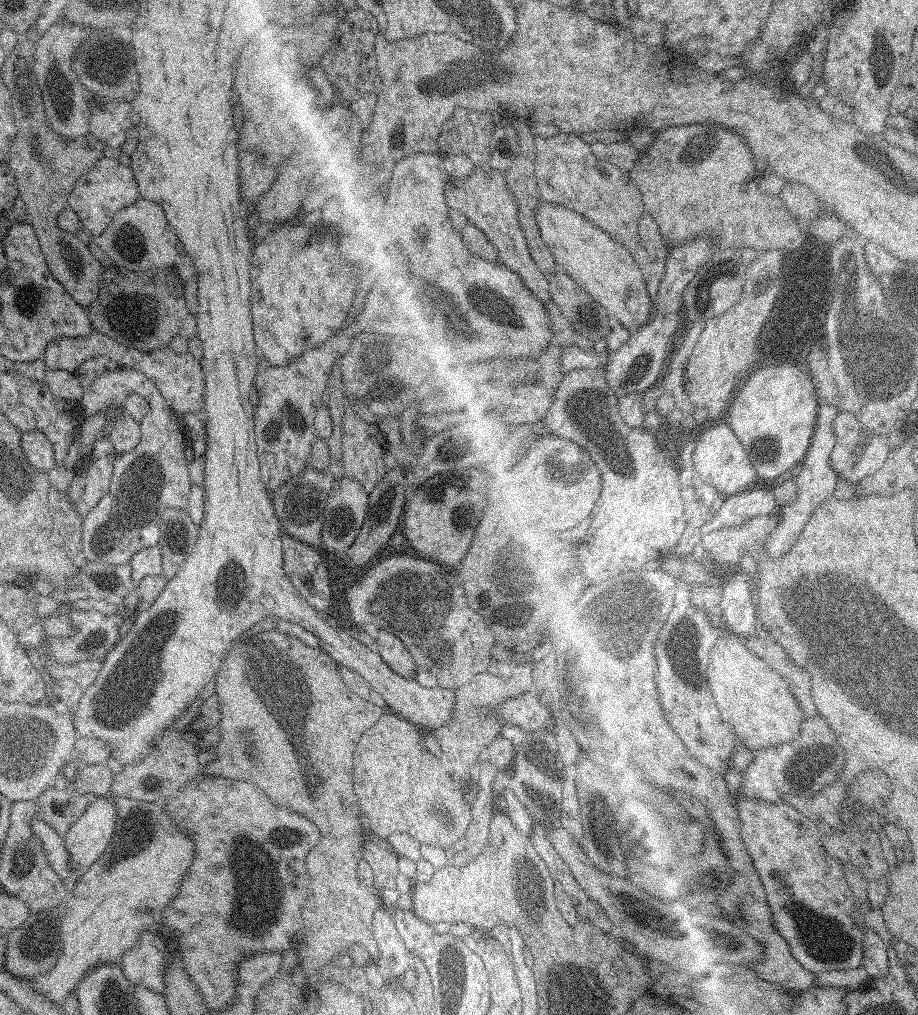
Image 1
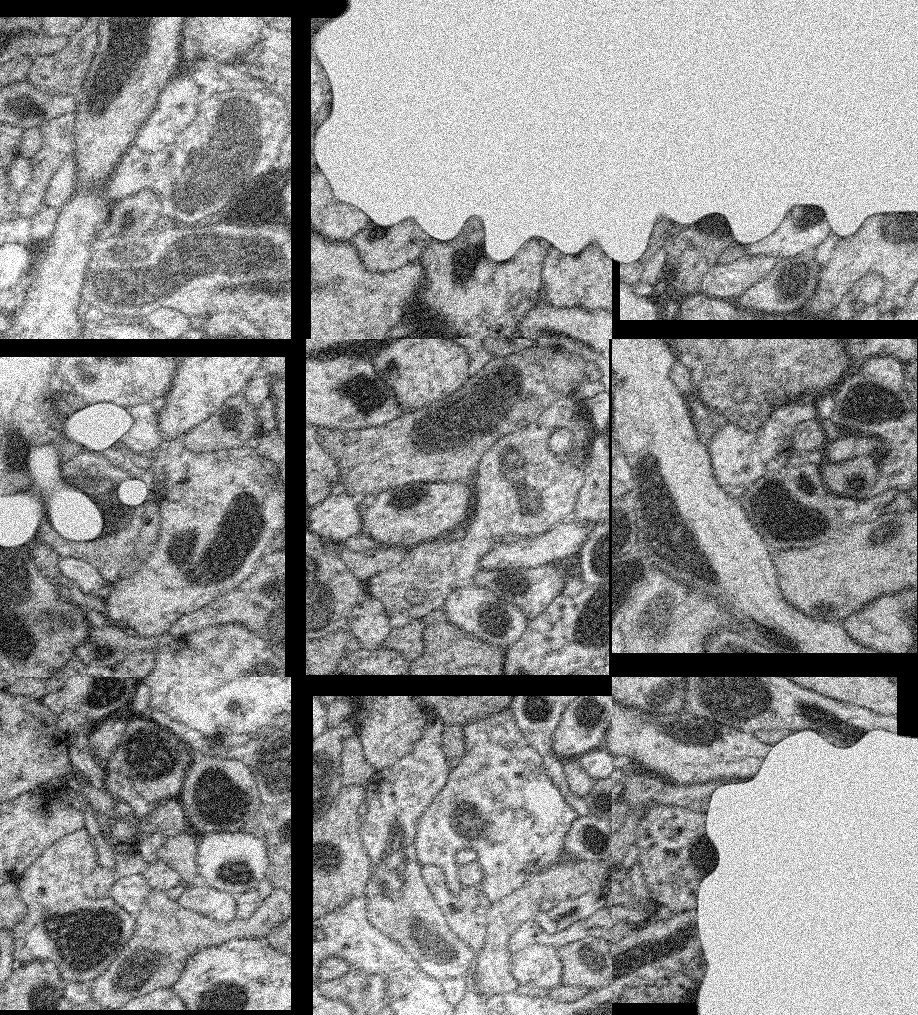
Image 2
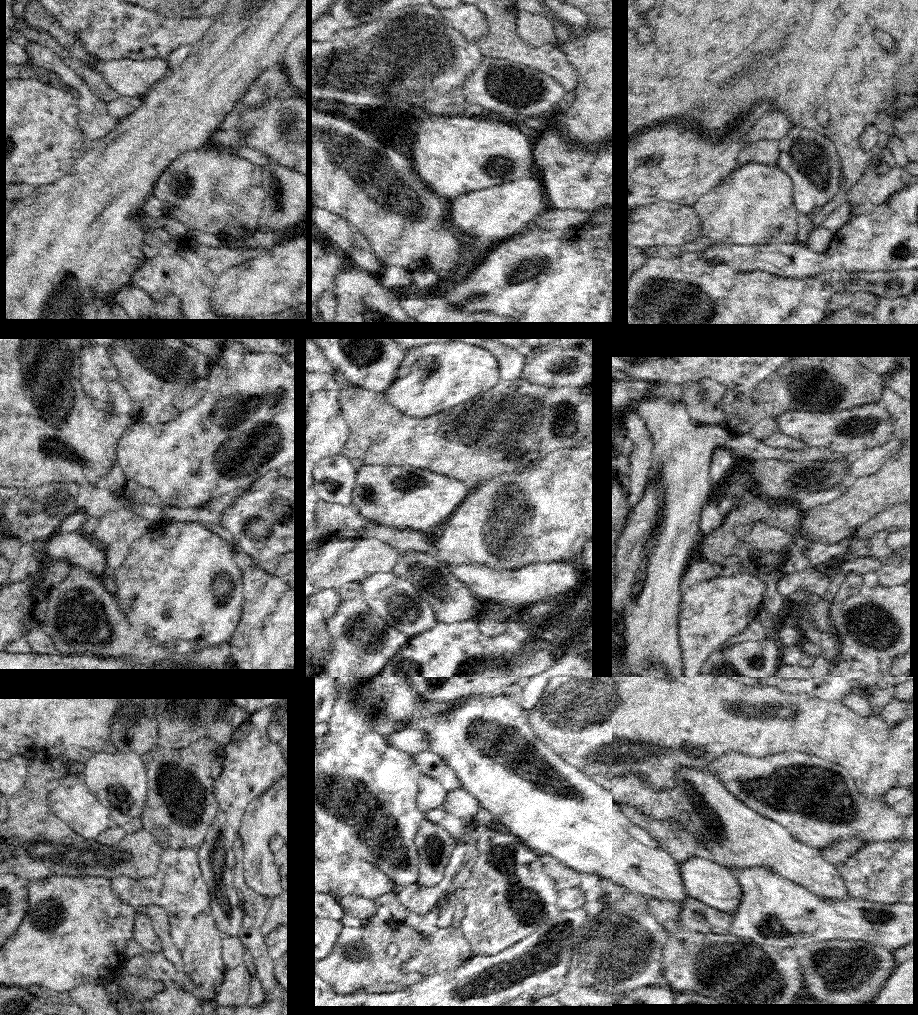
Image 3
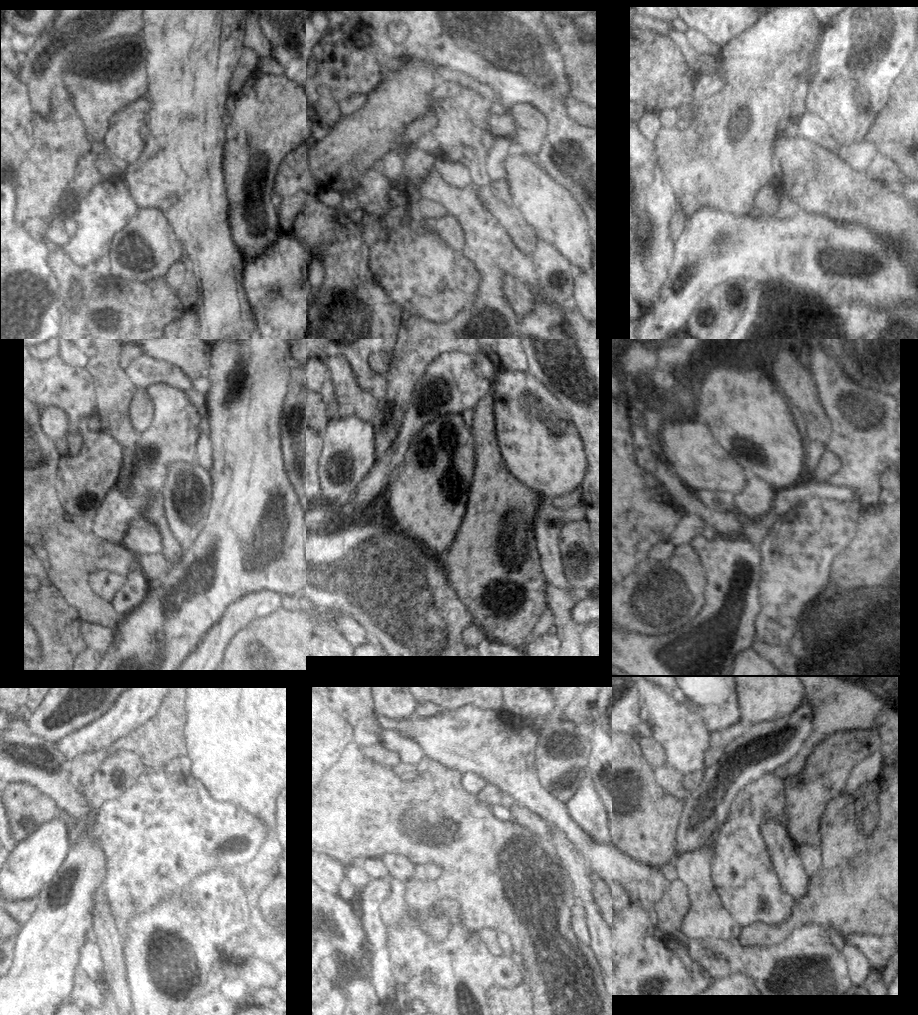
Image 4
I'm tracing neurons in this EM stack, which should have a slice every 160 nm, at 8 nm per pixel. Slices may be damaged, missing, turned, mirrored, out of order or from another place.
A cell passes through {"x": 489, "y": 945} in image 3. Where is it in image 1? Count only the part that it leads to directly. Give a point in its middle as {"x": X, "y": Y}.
{"x": 96, "y": 635}

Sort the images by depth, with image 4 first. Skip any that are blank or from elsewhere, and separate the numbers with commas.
4, 1, 3, 2

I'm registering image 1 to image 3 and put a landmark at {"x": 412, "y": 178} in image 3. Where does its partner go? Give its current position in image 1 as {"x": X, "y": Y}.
{"x": 756, "y": 392}

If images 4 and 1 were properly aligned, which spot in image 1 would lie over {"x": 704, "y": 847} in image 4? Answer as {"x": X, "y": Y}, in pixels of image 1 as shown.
{"x": 734, "y": 884}

